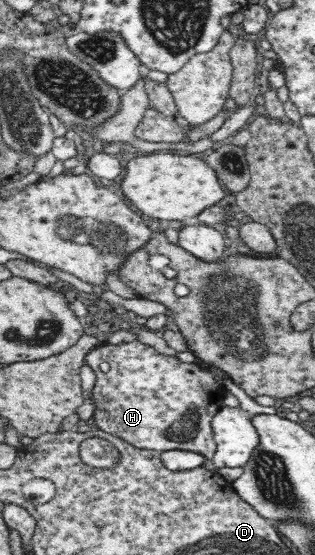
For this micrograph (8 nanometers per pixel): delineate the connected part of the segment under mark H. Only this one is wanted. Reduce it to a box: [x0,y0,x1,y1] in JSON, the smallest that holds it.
[85,339,226,459]

